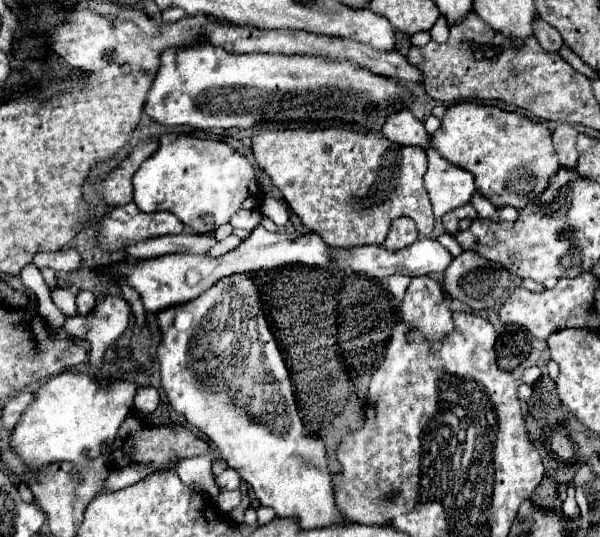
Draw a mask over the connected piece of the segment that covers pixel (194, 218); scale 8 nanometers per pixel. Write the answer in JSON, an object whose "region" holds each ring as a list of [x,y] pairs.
{"region":[[[163,135],[159,149],[141,163],[133,175],[133,201],[145,213],[171,211],[197,233],[213,233],[243,207],[249,195],[257,195],[253,165],[229,145],[187,135]]]}

